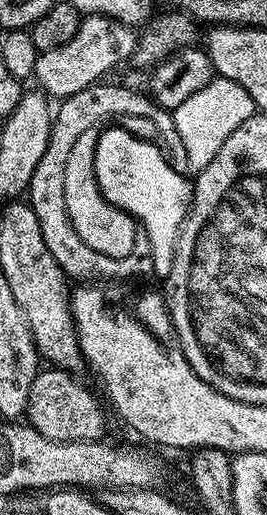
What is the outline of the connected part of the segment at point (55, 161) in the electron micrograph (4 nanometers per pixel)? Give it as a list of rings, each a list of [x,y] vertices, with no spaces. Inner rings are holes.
[[[98,83],[83,91],[75,91],[75,95],[64,98],[58,104],[61,105],[58,109],[56,106],[47,151],[43,151],[43,159],[39,159],[39,164],[35,167],[35,175],[31,175],[31,183],[27,190],[27,204],[35,211],[35,219],[39,219],[39,231],[43,231],[43,243],[47,243],[47,251],[51,251],[51,256],[55,258],[55,263],[59,263],[66,278],[77,283],[117,283],[120,277],[137,277],[140,273],[149,275],[152,274],[153,269],[151,261],[144,256],[111,259],[107,255],[99,255],[99,251],[87,247],[87,243],[79,239],[67,215],[67,207],[63,199],[63,167],[67,167],[67,155],[71,155],[71,147],[75,139],[79,139],[83,131],[97,129],[102,123],[108,122],[107,119],[112,113],[121,113],[122,118],[151,119],[170,164],[179,173],[183,173],[185,169],[181,154],[183,141],[179,139],[179,131],[175,131],[172,112],[159,107],[152,96],[127,91],[119,83],[105,84],[109,83]]]

